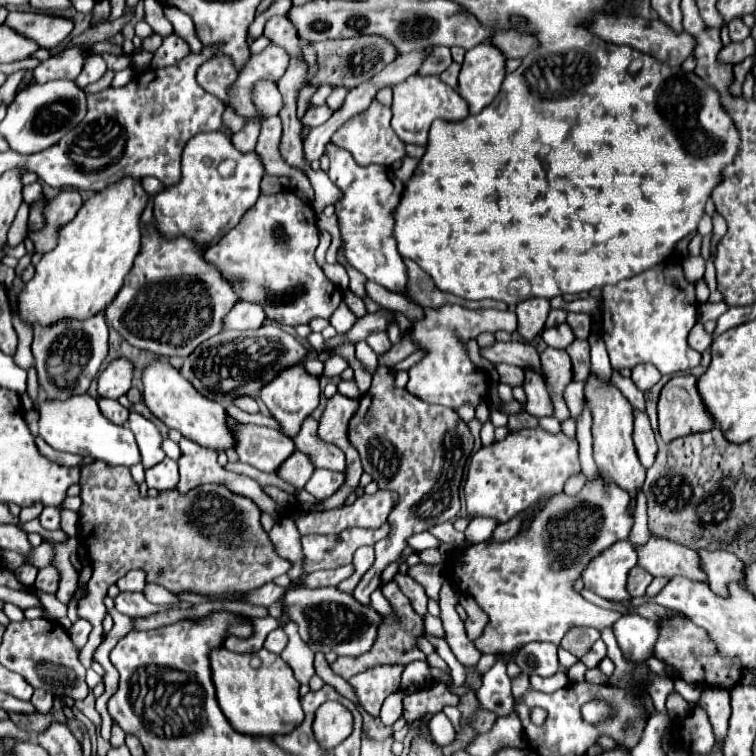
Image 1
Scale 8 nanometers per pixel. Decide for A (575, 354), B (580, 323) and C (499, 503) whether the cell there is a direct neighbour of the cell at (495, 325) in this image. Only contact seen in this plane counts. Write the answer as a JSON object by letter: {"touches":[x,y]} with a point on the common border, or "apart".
{"A":"apart","B":"apart","C":"apart"}

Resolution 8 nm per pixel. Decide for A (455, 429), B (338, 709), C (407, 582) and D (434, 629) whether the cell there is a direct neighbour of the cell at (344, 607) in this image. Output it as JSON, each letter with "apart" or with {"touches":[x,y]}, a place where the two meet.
{"A":{"touches":[358,602]},"B":"apart","C":"apart","D":"apart"}

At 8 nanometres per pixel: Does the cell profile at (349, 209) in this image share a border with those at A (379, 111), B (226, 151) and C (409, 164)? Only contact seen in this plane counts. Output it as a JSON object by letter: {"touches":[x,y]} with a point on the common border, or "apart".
{"A":{"touches":[355,160]},"B":"apart","C":{"touches":[396,177]}}

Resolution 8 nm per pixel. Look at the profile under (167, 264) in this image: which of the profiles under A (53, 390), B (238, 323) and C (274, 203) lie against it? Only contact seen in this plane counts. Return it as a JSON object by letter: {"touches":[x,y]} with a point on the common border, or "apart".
{"A":{"touches":[105,320]},"B":{"touches":[228,312]},"C":{"touches":[222,273]}}

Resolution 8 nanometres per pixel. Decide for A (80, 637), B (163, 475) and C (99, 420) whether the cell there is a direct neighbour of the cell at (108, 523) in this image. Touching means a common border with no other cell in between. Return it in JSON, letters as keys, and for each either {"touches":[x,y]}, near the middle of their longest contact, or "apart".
{"A":{"touches":[89,633]},"B":{"touches":[167,489]},"C":{"touches":[108,465]}}

